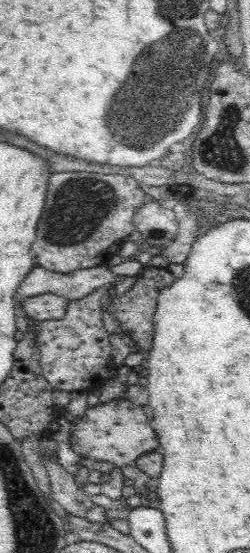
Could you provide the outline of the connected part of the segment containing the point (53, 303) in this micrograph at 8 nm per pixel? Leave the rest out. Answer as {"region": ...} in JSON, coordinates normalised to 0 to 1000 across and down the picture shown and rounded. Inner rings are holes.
{"region":[[[176,528],[176,532],[88,539],[84,550],[104,571],[176,580],[248,575],[268,559],[268,544],[224,530]]]}

